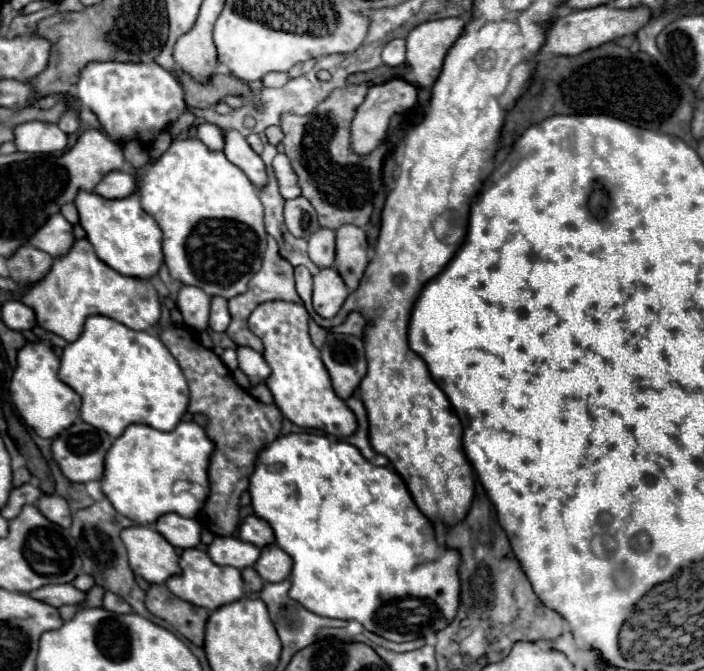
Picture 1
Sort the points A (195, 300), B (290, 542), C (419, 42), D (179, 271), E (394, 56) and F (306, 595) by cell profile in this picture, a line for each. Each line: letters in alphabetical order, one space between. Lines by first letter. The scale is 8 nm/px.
A
B F
C
D
E

